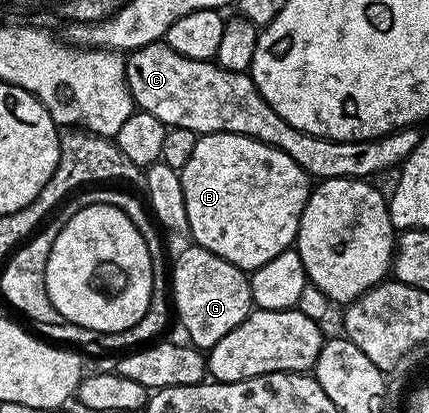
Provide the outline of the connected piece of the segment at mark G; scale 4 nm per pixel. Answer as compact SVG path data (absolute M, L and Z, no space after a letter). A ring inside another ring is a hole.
M189 243L171 265L171 301L175 306L175 317L187 327L190 342L197 349L208 351L213 348L227 331L239 327L254 308L250 278L246 270L227 263L219 255L207 251L201 245Z

